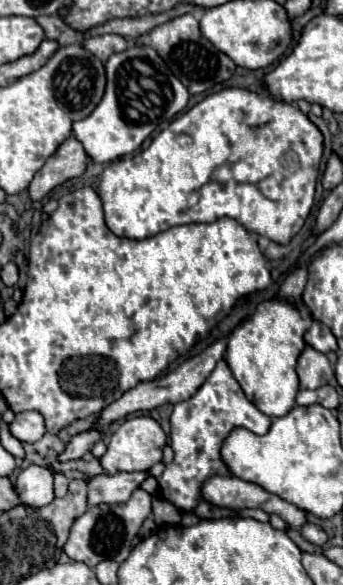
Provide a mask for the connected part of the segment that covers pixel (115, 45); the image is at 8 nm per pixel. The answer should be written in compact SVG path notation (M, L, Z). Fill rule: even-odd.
M98 35L98 37L88 37L84 41L84 47L90 53L94 53L94 57L98 57L100 61L106 61L112 53L124 51L128 47L128 43L120 35Z

